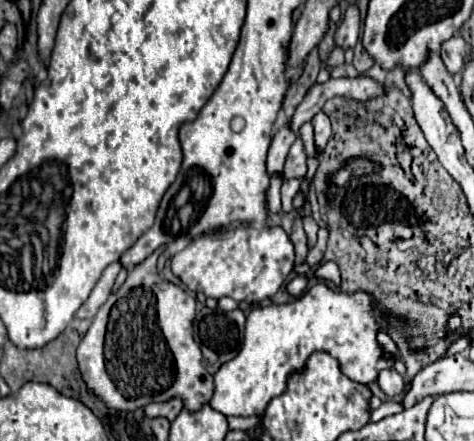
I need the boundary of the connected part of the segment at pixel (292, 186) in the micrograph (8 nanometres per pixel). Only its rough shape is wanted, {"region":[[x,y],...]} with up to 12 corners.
{"region":[[285,180],[281,186],[283,212],[293,210],[293,196],[301,180]]}

